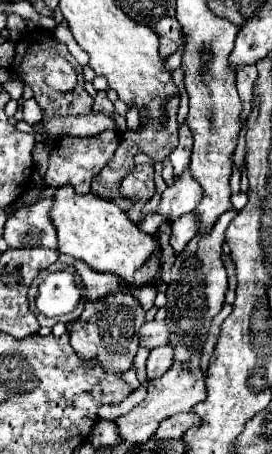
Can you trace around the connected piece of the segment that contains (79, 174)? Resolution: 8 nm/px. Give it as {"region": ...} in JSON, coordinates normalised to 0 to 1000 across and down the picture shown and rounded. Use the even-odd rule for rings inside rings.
{"region":[[[382,286],[375,295],[338,300],[338,304],[265,304],[265,300],[221,304],[199,317],[199,335],[184,335],[176,374],[169,374],[169,388],[162,388],[169,405],[176,410],[257,405],[257,410],[272,410],[272,419],[287,427],[331,423],[338,392],[404,357],[434,317],[441,317],[441,295],[426,286]]]}

